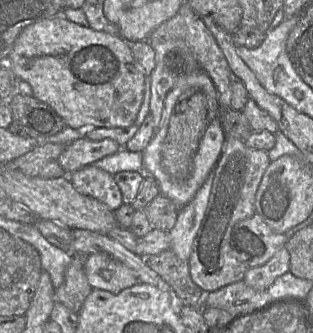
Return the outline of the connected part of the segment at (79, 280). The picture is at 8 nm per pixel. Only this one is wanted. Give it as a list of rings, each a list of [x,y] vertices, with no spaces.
[[[82,253],[72,255],[72,260],[64,274],[64,281],[55,289],[54,302],[62,303],[76,314],[93,289],[84,273],[87,256]]]

